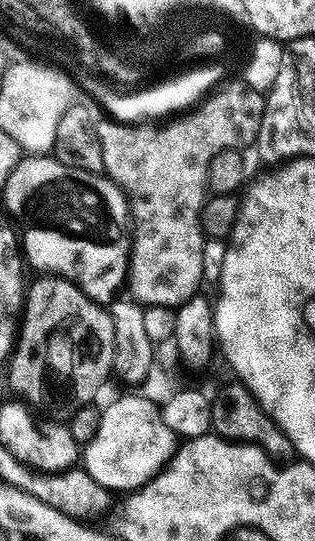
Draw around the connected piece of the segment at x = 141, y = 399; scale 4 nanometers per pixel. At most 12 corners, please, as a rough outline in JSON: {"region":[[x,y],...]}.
{"region":[[130,394],[101,409],[82,468],[101,489],[135,491],[178,437]]}

